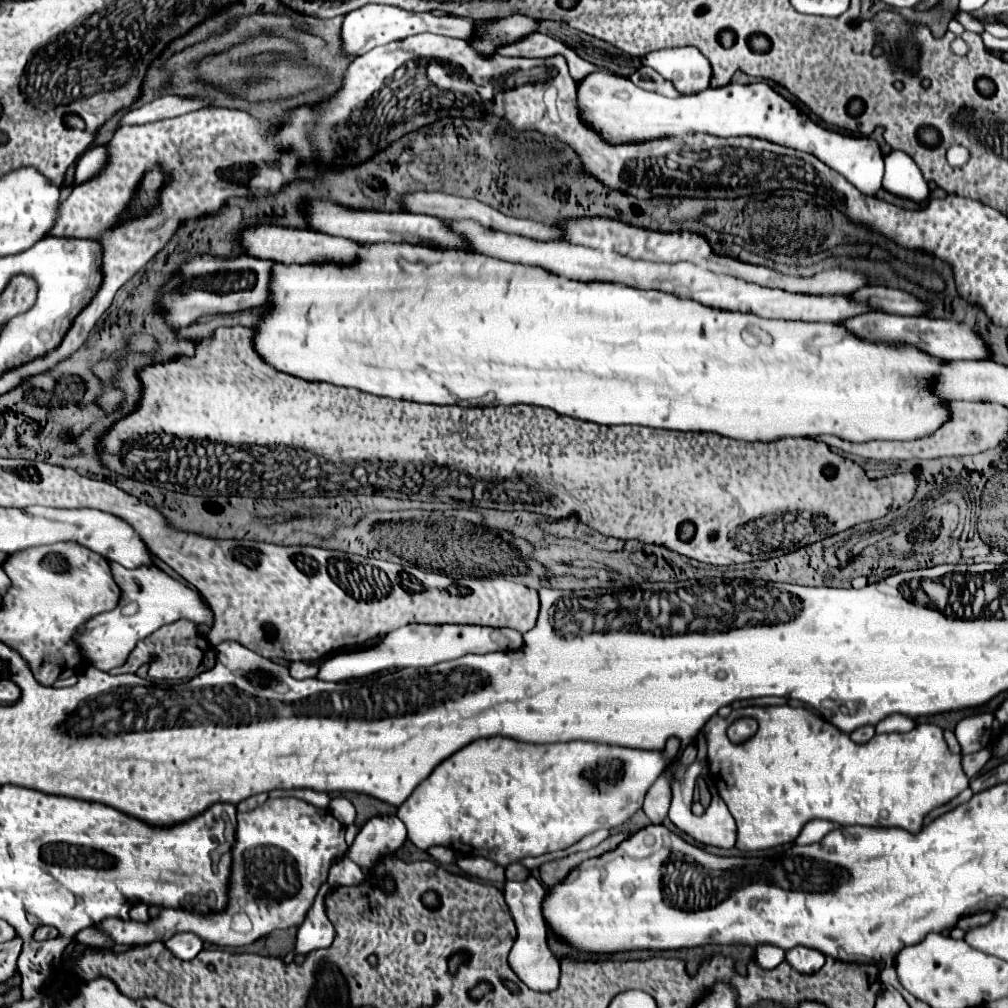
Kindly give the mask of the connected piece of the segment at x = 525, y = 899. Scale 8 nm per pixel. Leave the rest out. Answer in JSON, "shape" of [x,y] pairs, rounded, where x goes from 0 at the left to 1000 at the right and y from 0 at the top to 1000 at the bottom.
{"shape":[[[528,868],[520,874],[514,874],[514,876],[504,874],[502,882],[500,882],[502,896],[508,904],[508,910],[512,914],[512,922],[514,922],[512,936],[506,943],[506,959],[514,967],[514,971],[518,975],[522,975],[526,981],[536,983],[536,985],[546,985],[554,979],[556,957],[554,957],[554,951],[546,943],[544,934],[542,934],[542,916],[540,916],[540,908],[538,908],[540,888],[542,888],[540,880]]]}

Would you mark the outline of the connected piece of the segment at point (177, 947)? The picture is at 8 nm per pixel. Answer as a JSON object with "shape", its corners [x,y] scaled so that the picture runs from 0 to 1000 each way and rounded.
{"shape":[[[175,926],[163,938],[177,951],[192,951],[200,941],[200,932],[196,932],[192,926]]]}

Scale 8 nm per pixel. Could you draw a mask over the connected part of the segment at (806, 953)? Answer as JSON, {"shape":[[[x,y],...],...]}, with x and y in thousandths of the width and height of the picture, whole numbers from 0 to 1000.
{"shape":[[[786,939],[786,941],[782,941],[780,943],[780,953],[790,963],[796,963],[796,965],[812,963],[817,957],[815,945],[810,943],[810,941],[804,941],[804,939]]]}

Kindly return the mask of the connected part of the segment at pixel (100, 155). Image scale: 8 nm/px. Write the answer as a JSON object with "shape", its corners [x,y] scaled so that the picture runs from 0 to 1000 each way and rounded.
{"shape":[[[93,146],[93,148],[85,150],[85,152],[79,156],[77,164],[75,164],[73,180],[75,180],[75,182],[85,180],[89,174],[95,174],[95,172],[101,168],[103,162],[105,162],[105,150],[103,150],[103,146]]]}

